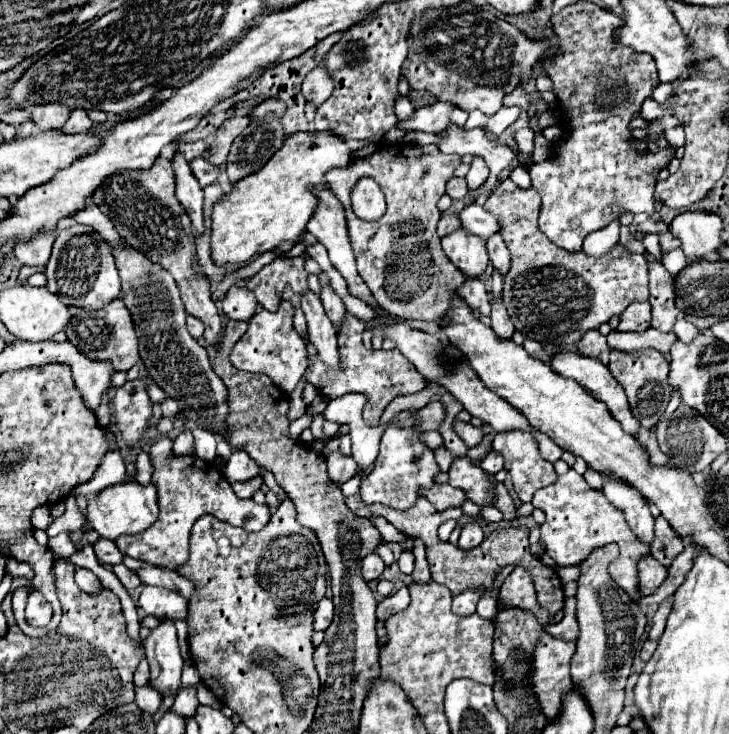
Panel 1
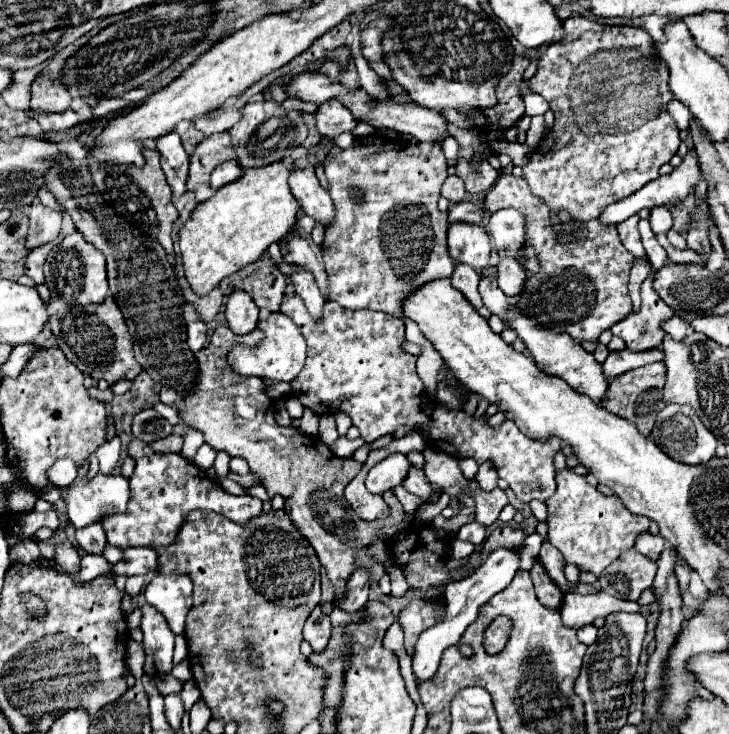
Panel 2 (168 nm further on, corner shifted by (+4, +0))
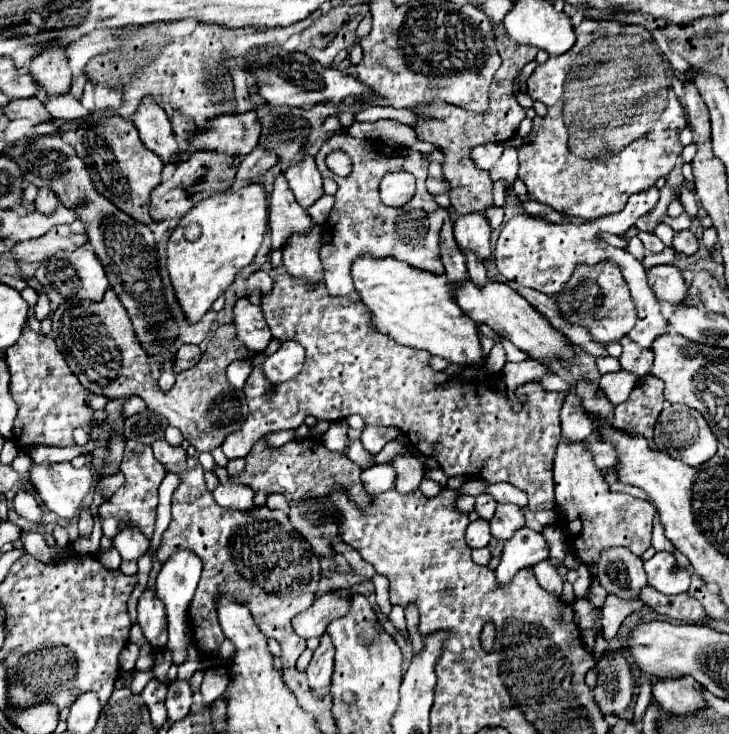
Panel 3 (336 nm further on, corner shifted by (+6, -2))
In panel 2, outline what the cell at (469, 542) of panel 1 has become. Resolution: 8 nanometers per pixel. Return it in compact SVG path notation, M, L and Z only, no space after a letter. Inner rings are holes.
M475 520L475 522L469 522L469 524L461 526L461 530L457 532L457 538L459 538L459 540L469 540L469 542L473 542L473 544L479 546L479 544L483 544L485 538L487 538L485 526L479 524L477 520Z

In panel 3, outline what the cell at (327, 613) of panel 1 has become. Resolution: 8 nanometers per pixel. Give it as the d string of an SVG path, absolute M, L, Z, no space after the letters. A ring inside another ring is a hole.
M329 634L319 636L319 646L313 652L313 660L307 666L307 678L309 686L317 692L317 696L323 696L327 692L327 686L331 684L331 672L333 672L333 654L335 648L331 644Z

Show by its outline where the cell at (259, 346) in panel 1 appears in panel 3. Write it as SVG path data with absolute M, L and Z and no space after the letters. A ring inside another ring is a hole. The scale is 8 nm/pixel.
M297 340L281 342L279 350L263 360L263 374L271 384L281 384L295 378L305 362L305 350Z

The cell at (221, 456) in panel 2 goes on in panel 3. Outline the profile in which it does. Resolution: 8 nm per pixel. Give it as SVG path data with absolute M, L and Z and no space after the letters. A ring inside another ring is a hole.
M281 274L281 276L275 278L273 294L269 294L269 298L263 298L263 300L261 300L261 310L263 310L263 316L265 316L267 326L271 328L271 334L273 334L279 342L285 340L285 338L295 338L297 342L303 344L307 358L305 358L305 366L303 366L303 370L297 374L297 378L293 378L293 380L289 380L289 382L281 382L281 386L273 386L273 390L275 390L275 396L273 396L273 398L267 398L267 396L265 396L265 392L267 392L271 386L269 386L269 382L265 382L265 378L261 378L261 360L263 360L263 356L261 356L261 354L255 354L253 358L247 358L247 362L253 366L253 370L251 370L251 374L249 374L249 378L247 378L247 382L245 382L245 388L243 388L243 390L245 390L245 396L247 396L247 402L249 402L249 416L247 416L247 422L243 424L243 428L237 430L237 432L233 432L233 434L229 434L229 438L226 438L221 446L228 460L245 456L245 454L251 450L253 442L257 442L263 434L277 432L277 430L299 428L299 426L303 424L305 416L309 416L309 414L315 416L317 420L329 420L329 422L341 420L341 418L345 418L345 416L349 416L349 414L359 414L359 416L365 420L365 426L397 426L397 428L409 438L409 442L415 444L415 448L417 448L421 454L433 456L433 458L439 462L439 466L441 466L441 470L443 470L445 474L475 476L475 478L485 480L485 482L489 482L489 484L495 484L495 482L509 482L509 484L513 484L515 488L519 488L519 490L523 490L523 492L527 494L527 498L529 498L529 504L527 504L527 506L529 506L529 510L533 510L533 512L537 512L537 510L551 510L551 508L555 506L555 502L553 502L555 496L553 496L553 472L551 472L551 468L553 468L553 458L555 458L557 444L559 444L559 440L561 440L559 410L561 410L561 406L563 406L563 402L565 402L565 398L567 398L565 392L547 392L547 390L543 390L537 382L523 384L523 386L517 388L517 398L523 402L523 398L527 396L527 404L523 404L523 408L521 408L519 412L513 412L513 410L511 410L511 402L509 402L507 398L499 396L499 394L497 394L497 388L495 388L495 392L493 392L493 388L491 388L491 386L485 386L485 384L479 384L479 386L477 386L477 384L461 386L461 380L459 380L457 376L447 378L443 372L435 372L435 370L429 368L429 364L427 364L427 360L429 360L427 350L415 350L415 348L411 348L411 346L401 346L401 344L397 344L393 338L389 338L387 334L381 334L381 332L373 326L369 308L363 306L361 302L355 302L355 300L349 300L349 298L329 298L329 294L325 294L325 286L323 286L323 284L317 286L317 290L305 290L305 286L301 286L301 282L297 282L297 278L289 278L289 274Z

